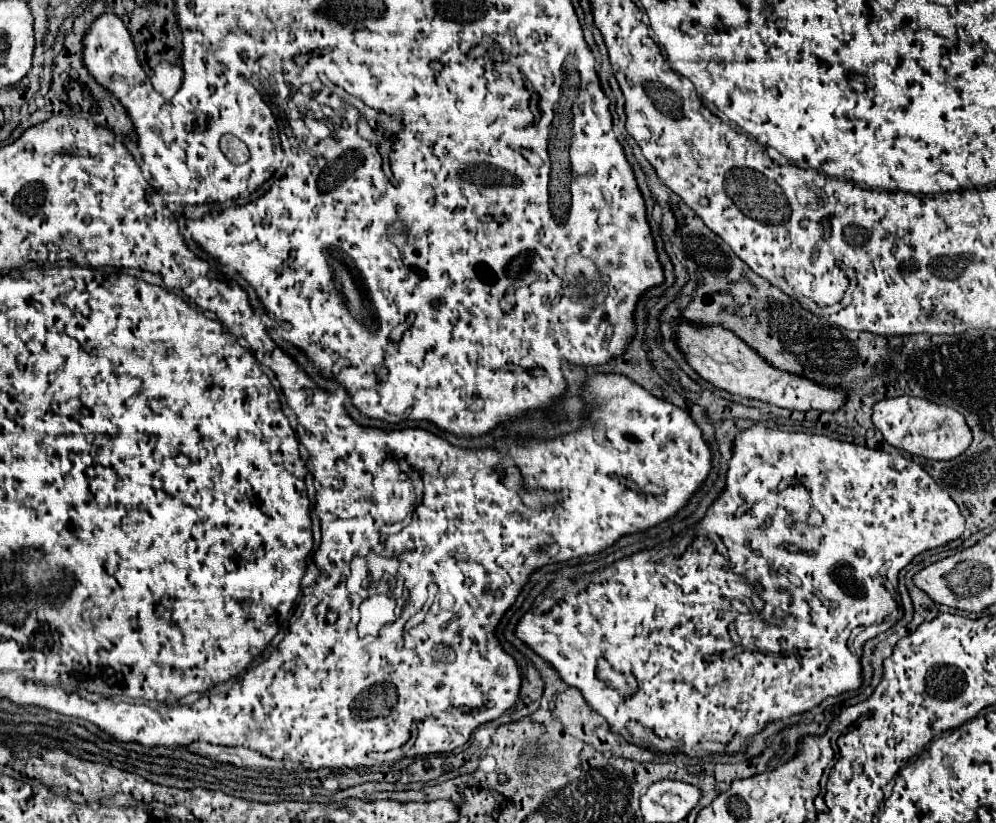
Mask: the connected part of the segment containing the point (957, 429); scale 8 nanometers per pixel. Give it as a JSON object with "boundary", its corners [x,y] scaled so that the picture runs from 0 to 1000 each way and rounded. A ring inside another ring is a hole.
{"boundary":[[[892,482],[876,495],[876,514],[888,533],[902,546],[930,558],[958,558],[968,550],[976,536],[974,519],[966,502],[956,495],[936,490],[926,482]]]}

